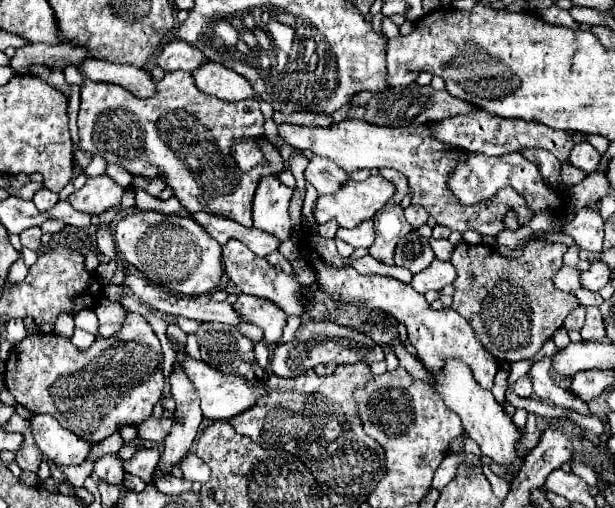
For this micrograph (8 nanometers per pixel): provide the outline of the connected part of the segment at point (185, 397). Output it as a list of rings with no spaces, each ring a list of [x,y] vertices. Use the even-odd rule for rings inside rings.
[[[173,344],[173,350],[175,350],[175,354],[177,354],[177,358],[175,358],[175,364],[173,364],[173,370],[171,370],[171,376],[169,376],[169,382],[171,382],[171,398],[175,400],[175,404],[177,404],[177,408],[175,408],[175,414],[173,414],[173,428],[171,428],[171,432],[167,434],[167,438],[163,440],[163,454],[161,454],[161,468],[167,472],[167,474],[171,474],[171,468],[173,468],[173,464],[175,462],[179,462],[189,450],[191,450],[191,446],[193,446],[193,440],[195,440],[195,436],[197,436],[197,432],[199,432],[199,426],[201,426],[201,422],[203,422],[203,414],[201,414],[201,408],[199,408],[199,394],[197,394],[197,390],[195,390],[195,386],[191,384],[191,380],[187,378],[187,374],[185,374],[185,370],[183,370],[183,360],[185,360],[185,356],[187,356],[187,352],[185,352],[185,348],[183,346],[175,346]]]

